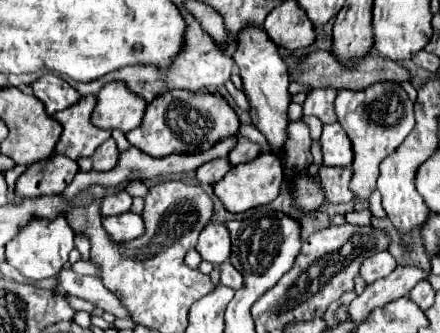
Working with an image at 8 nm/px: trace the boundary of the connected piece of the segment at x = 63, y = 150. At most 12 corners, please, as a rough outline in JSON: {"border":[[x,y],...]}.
{"border":[[95,96],[55,112],[57,154],[91,156],[111,130],[91,124]]}

